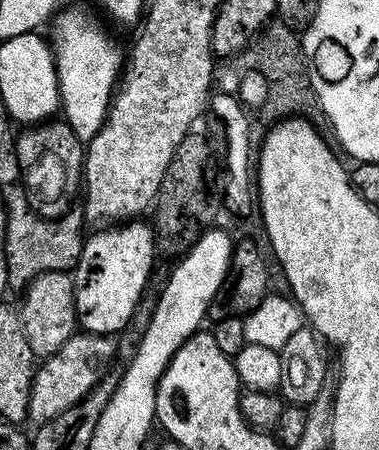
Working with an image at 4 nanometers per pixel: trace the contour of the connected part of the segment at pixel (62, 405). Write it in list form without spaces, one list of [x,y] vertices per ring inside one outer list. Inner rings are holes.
[[[94,333],[75,334],[60,346],[60,350],[45,357],[34,373],[29,419],[34,422],[51,420],[82,401],[82,397],[87,396],[107,373],[106,366],[116,354],[115,342],[113,337]]]

